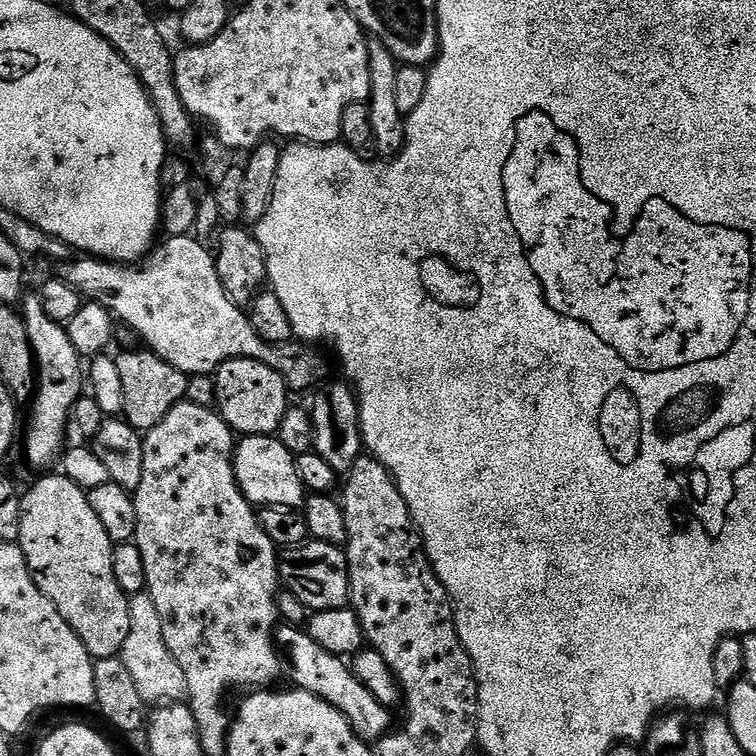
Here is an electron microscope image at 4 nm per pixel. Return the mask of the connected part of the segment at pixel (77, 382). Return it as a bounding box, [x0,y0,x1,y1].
[22,294,86,470]

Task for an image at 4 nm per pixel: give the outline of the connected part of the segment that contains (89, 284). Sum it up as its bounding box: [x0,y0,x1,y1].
[55,235,328,393]

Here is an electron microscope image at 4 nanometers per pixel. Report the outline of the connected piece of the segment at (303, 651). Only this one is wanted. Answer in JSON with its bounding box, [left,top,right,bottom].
[275,623,393,742]

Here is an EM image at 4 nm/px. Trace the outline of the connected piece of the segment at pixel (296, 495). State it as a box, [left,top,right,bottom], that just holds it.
[232,435,306,509]

